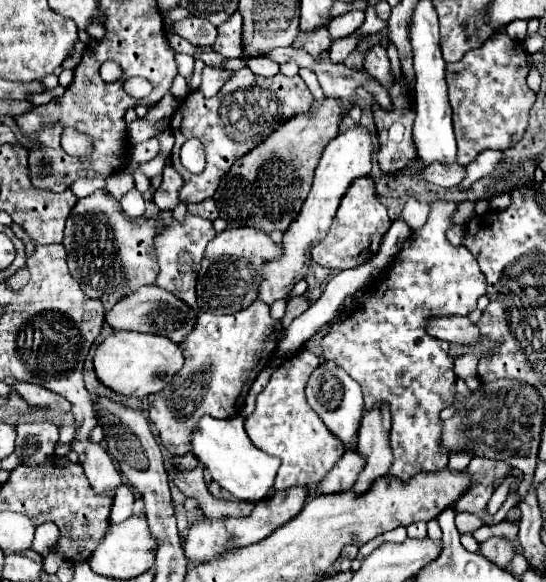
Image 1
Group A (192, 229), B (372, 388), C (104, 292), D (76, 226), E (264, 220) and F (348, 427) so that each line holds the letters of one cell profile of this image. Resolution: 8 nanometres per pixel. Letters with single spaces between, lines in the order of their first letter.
A
B
C D
E
F

